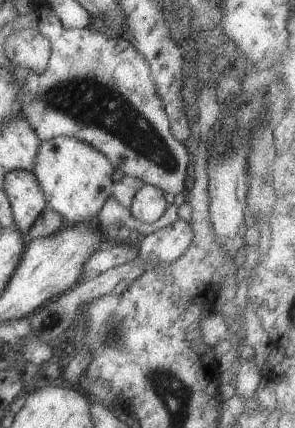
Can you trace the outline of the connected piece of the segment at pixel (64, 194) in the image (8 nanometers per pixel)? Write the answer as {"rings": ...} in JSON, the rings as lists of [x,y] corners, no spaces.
{"rings":[[[57,136],[40,142],[31,170],[43,192],[46,207],[57,212],[63,221],[69,224],[84,224],[95,219],[99,209],[112,193],[114,182],[111,180],[111,173],[113,173],[114,167],[91,144],[76,140],[74,137]]]}

